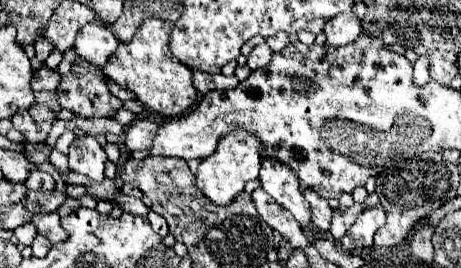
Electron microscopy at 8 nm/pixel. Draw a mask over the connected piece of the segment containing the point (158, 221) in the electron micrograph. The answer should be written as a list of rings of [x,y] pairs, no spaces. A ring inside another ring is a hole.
[[[150,210],[150,213],[148,213],[148,219],[151,223],[152,228],[160,236],[165,237],[168,234],[168,225],[167,225],[166,220],[162,216]]]

